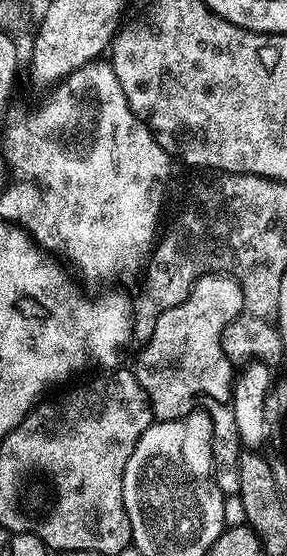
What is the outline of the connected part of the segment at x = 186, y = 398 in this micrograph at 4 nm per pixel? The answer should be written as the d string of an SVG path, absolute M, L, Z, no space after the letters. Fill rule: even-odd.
M205 274L190 290L190 295L176 308L168 308L156 320L156 328L152 328L152 340L137 351L138 363L132 366L134 375L140 380L144 392L150 401L150 407L155 419L159 422L171 422L182 417L191 408L201 408L210 416L210 423L214 425L214 479L223 496L237 494L240 488L240 468L238 457L244 452L244 447L238 429L236 416L232 405L234 379L236 370L226 355L226 348L222 344L222 334L226 325L242 313L244 296L240 284L234 278L224 274Z

